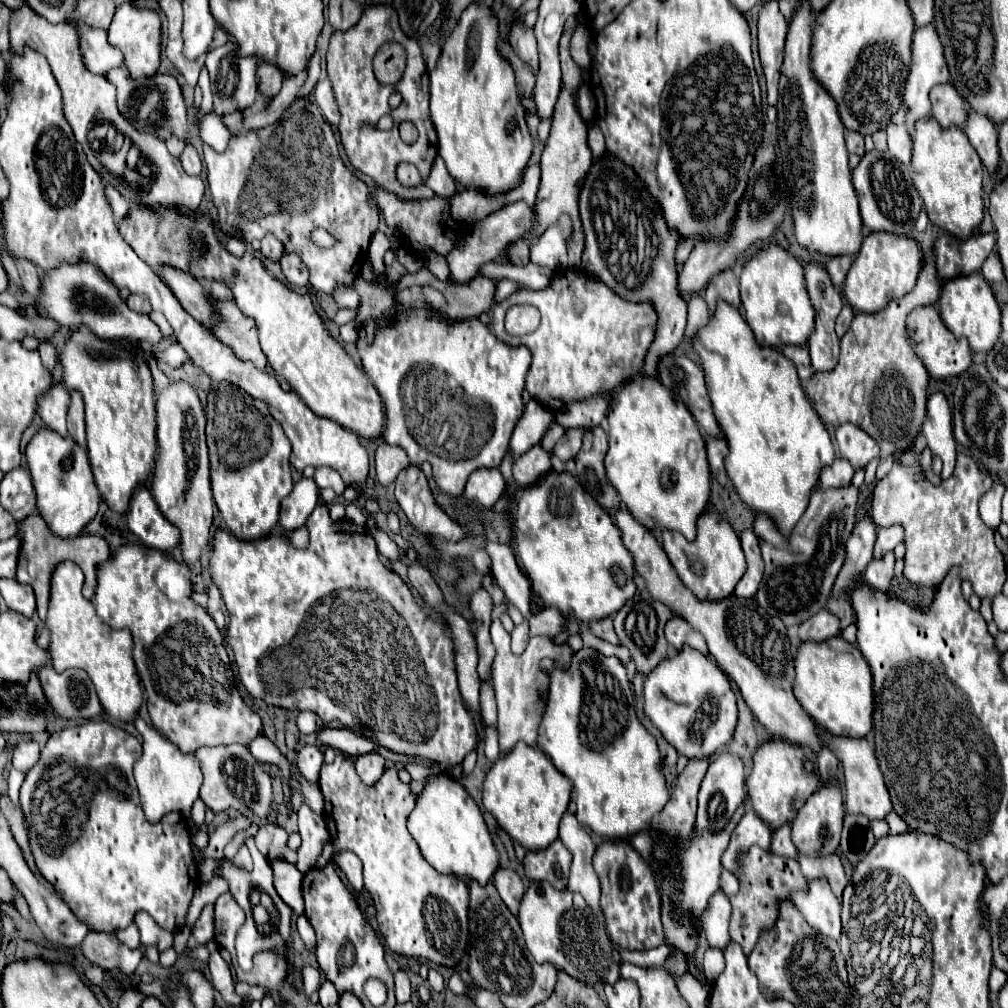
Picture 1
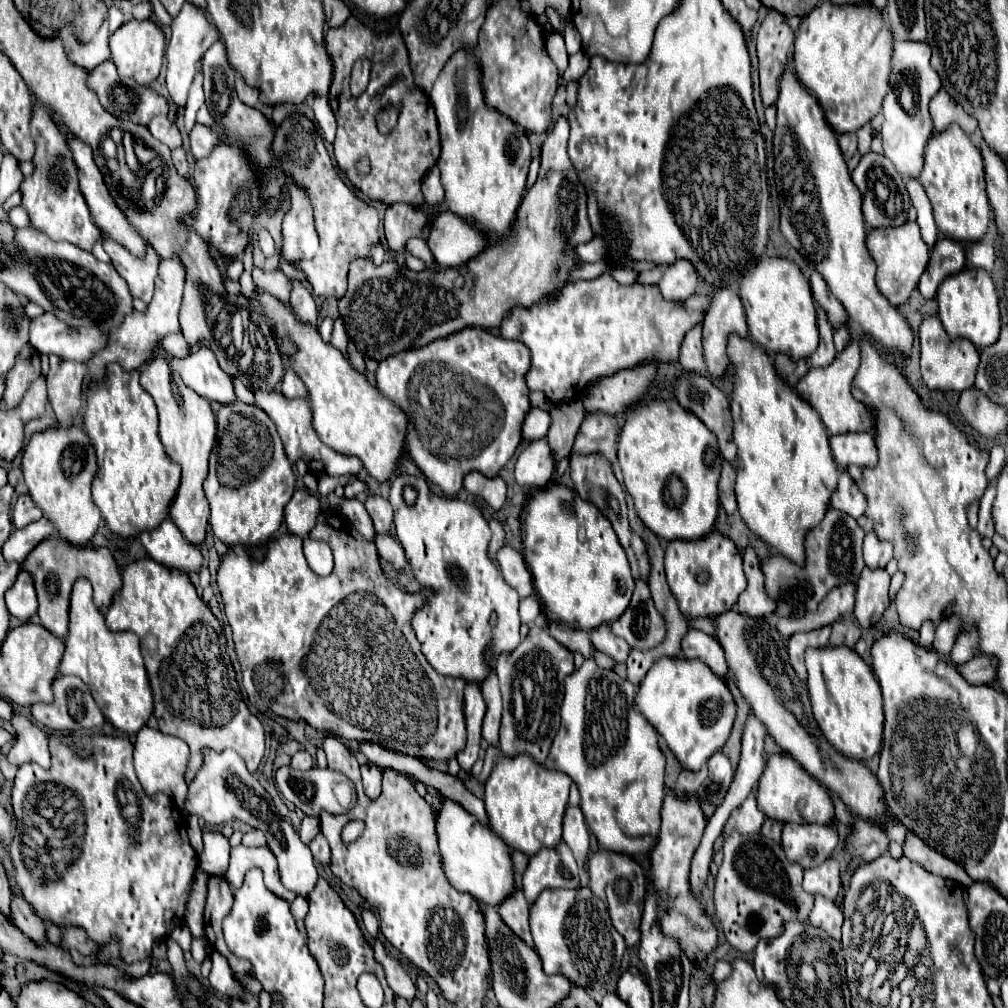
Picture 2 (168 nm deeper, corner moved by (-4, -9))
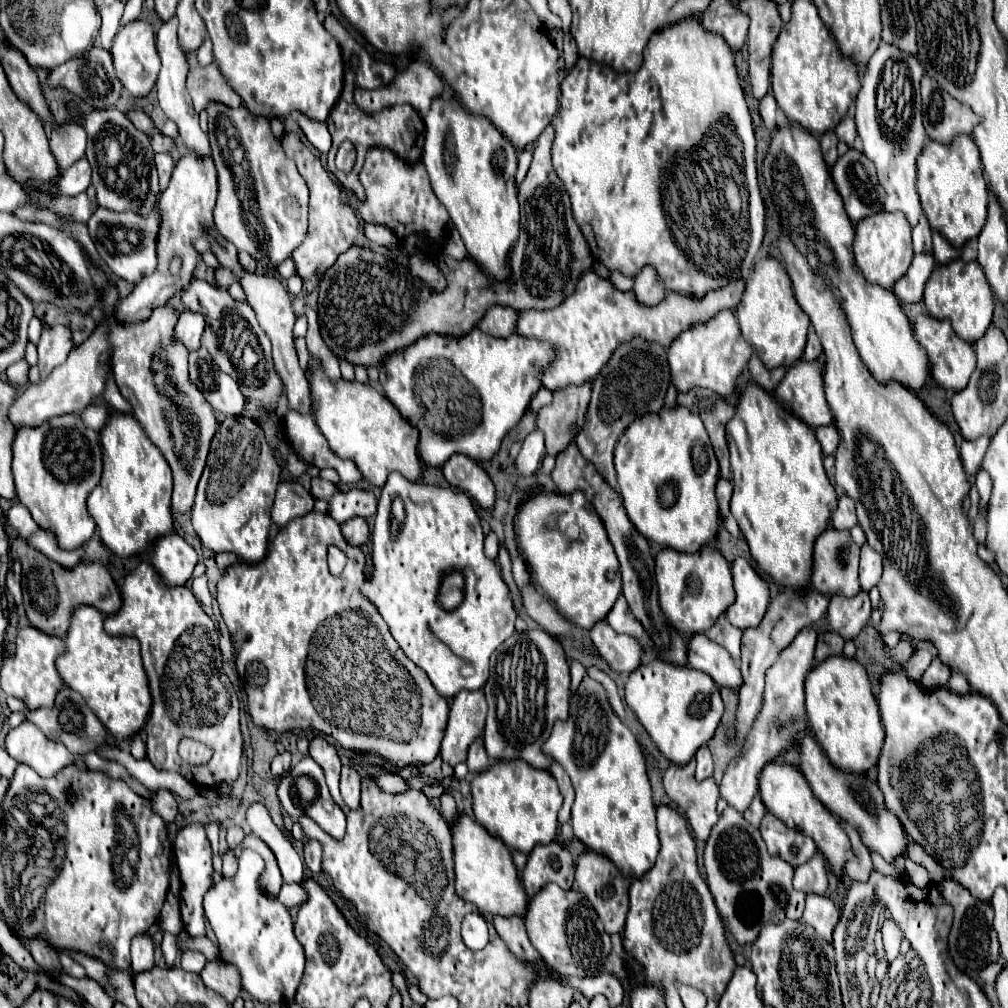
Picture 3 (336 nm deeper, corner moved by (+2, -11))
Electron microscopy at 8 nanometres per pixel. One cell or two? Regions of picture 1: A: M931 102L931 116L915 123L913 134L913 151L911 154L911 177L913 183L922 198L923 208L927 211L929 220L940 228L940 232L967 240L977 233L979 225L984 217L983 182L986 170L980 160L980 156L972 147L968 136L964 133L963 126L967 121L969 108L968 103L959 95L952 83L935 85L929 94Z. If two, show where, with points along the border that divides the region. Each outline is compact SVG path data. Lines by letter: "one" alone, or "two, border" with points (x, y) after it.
A: two, border (931, 116), (944, 128), (952, 124), (962, 128)

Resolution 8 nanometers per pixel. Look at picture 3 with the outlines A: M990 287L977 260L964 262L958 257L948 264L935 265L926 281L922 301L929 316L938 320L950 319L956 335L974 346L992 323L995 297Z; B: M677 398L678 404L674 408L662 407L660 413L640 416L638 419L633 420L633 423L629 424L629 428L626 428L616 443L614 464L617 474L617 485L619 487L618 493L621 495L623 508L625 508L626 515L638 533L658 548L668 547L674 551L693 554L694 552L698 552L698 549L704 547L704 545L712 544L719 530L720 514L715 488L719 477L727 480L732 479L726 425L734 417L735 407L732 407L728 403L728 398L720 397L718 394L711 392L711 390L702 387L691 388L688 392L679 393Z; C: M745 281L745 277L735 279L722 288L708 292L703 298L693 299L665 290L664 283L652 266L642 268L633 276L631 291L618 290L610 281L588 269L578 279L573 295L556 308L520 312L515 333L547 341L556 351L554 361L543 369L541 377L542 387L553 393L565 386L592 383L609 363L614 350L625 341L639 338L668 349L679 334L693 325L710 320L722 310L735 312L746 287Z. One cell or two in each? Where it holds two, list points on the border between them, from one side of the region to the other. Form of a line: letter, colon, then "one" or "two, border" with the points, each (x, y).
A: one
B: two, border (677, 405), (685, 405), (702, 422), (718, 462), (719, 476)
C: two, border (631, 291), (632, 295), (640, 303), (646, 305), (658, 303), (667, 291)

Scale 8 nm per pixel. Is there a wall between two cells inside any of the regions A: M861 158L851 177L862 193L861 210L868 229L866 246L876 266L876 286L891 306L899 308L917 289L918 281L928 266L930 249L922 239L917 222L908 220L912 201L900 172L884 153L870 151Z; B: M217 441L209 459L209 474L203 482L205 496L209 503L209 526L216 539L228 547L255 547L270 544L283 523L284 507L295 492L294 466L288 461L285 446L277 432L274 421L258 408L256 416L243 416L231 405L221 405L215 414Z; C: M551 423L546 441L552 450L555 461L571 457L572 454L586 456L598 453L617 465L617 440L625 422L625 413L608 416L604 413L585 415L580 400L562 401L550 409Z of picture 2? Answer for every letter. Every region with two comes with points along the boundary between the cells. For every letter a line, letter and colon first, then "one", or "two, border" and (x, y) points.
A: two, border (908, 221), (899, 226), (875, 227), (868, 230)
B: one
C: two, border (585, 415), (577, 429), (572, 444), (573, 453)

